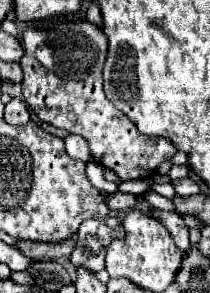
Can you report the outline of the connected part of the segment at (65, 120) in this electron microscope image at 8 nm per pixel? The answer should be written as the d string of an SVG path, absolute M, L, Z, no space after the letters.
M89 21L57 23L51 29L25 29L23 33L23 99L39 121L47 121L87 139L93 161L117 173L121 181L147 179L161 161L177 151L169 139L141 135L137 125L105 97L103 63L107 57L105 33Z

